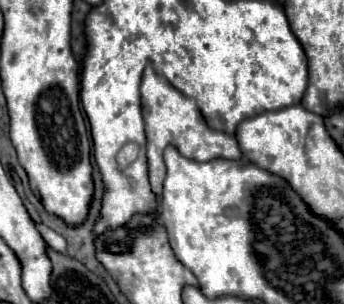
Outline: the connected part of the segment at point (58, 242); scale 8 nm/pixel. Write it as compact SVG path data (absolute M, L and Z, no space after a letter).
M36 221L36 227L38 227L40 235L44 237L44 241L46 241L54 251L66 253L66 241L64 241L64 237L62 237L62 235L58 235L56 231L52 231L50 227L46 227L46 225L44 225L44 223L40 223L40 221Z

